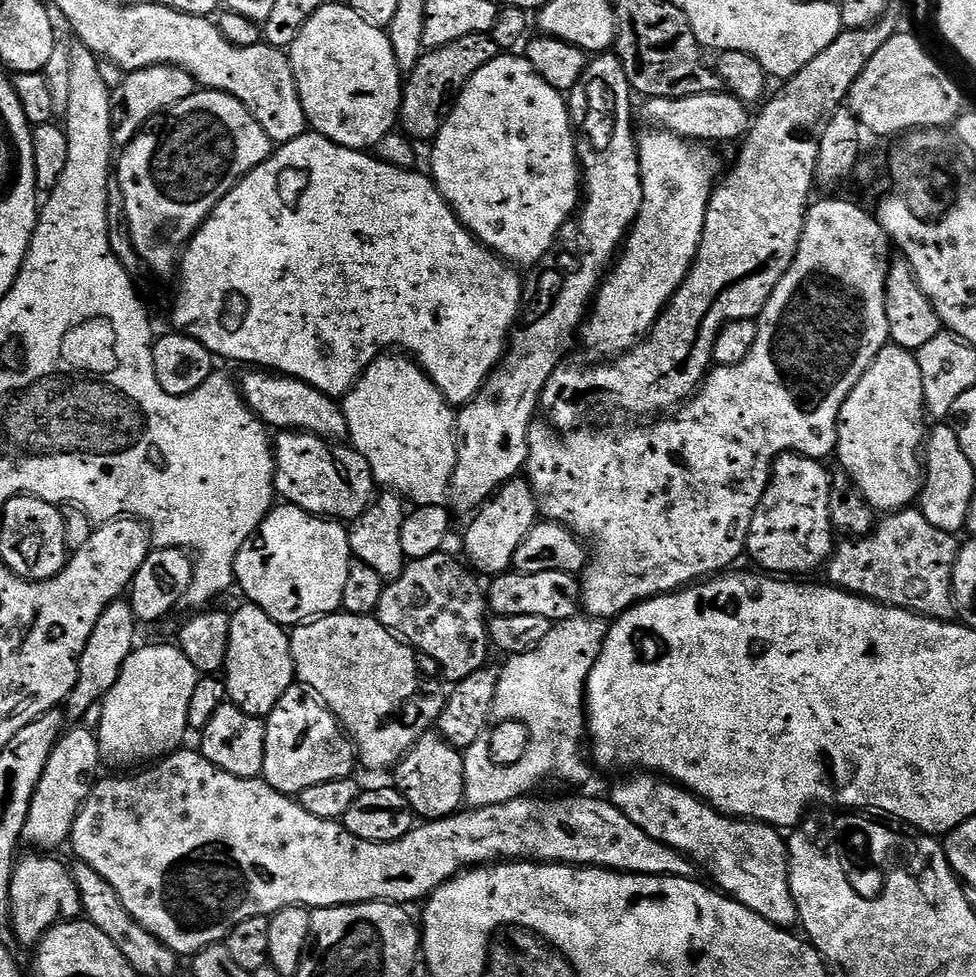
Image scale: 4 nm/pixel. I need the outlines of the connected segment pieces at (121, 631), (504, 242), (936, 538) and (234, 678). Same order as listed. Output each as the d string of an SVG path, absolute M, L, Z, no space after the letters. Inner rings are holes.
M127 599L115 600L106 610L102 610L102 618L98 618L98 626L94 626L94 634L86 642L86 650L82 650L78 662L78 682L66 701L66 716L69 721L83 721L86 710L90 706L101 703L106 693L118 682L118 674L122 674L122 666L126 658L137 647L136 628L138 621Z
M501 54L495 56L482 70L478 70L468 79L468 84L459 96L456 97L456 103L453 104L448 117L444 119L444 125L440 128L440 133L436 135L432 148L432 169L430 175L436 182L436 188L446 198L446 202L452 207L456 217L461 220L472 231L472 235L480 240L486 247L492 249L498 256L513 265L532 264L535 260L540 260L549 255L554 241L560 235L560 229L572 219L577 211L578 205L582 200L582 173L580 162L576 158L576 138L572 130L572 119L568 113L568 102L565 93L554 90L530 66L530 62L523 55L512 56L516 54Z
M909 506L885 515L867 536L841 539L833 547L832 556L826 565L826 580L834 588L874 600L877 604L905 608L920 616L928 616L931 620L948 622L957 615L956 599L952 596L952 571L957 551L958 540L953 533L938 530L938 526L930 526L919 507Z
M244 602L231 617L230 640L222 669L227 699L246 710L246 714L266 718L278 706L278 698L296 680L289 633L285 625L274 622L266 610L251 602Z

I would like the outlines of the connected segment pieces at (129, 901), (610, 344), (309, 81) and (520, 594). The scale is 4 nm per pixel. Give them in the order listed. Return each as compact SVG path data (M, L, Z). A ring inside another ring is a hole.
M177 750L145 767L137 776L124 774L121 780L97 779L92 792L86 798L86 802L80 807L80 813L74 823L72 823L72 835L70 837L70 848L76 851L76 860L86 862L110 886L114 886L114 894L122 902L122 906L130 915L136 919L140 925L154 938L158 938L170 951L175 952L177 957L191 957L198 950L202 950L208 944L219 944L228 935L228 931L238 922L246 922L246 918L255 916L274 915L278 910L289 908L299 904L309 910L317 908L341 908L343 904L367 904L369 902L387 902L409 906L415 900L423 901L431 896L433 890L440 888L447 880L453 876L459 876L465 870L487 866L497 862L519 862L521 860L531 860L542 864L571 864L573 866L587 866L590 868L606 868L614 872L627 872L629 876L677 876L678 878L693 879L697 875L698 869L688 857L678 850L650 838L646 830L634 826L622 810L614 807L611 799L599 800L596 796L560 796L557 800L535 800L535 795L525 794L516 800L502 802L494 806L482 806L481 808L469 807L453 815L444 816L441 820L430 820L420 822L413 826L401 840L386 842L385 844L375 844L366 842L354 834L345 830L343 823L326 818L314 818L314 814L306 814L302 806L293 797L283 796L278 790L274 790L262 778L247 780L246 778L234 778L234 774L226 774L221 768L215 768L205 756L201 756L199 751L184 752Z
M648 130L645 133L645 136L641 135L638 140L640 177L644 187L642 210L627 233L624 257L622 252L619 257L620 265L619 260L615 265L616 273L614 268L611 275L601 283L594 297L594 307L582 325L582 340L584 336L585 346L593 348L600 358L615 358L640 343L641 339L652 331L656 319L672 301L672 295L682 286L700 249L706 210L718 180L716 171L719 170L720 164L716 161L715 154L708 149L711 147L707 143L693 142L663 130Z
M321 3L306 26L302 26L298 38L294 38L287 53L294 70L302 110L308 116L313 133L333 140L343 148L372 150L379 140L386 138L386 134L397 127L400 119L402 73L394 58L388 33L378 26L370 26L370 22L366 22L366 18L359 16L347 3Z
M509 570L507 572L501 572L498 576L491 577L489 584L492 585L486 588L486 604L487 607L498 616L530 614L538 618L546 618L553 622L559 622L562 620L571 620L582 608L580 580L571 572L563 572L562 570L542 570L542 574L526 574L525 572Z

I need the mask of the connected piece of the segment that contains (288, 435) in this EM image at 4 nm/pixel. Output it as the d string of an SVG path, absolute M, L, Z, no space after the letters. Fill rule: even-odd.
M284 430L277 436L280 437L274 440L274 492L281 501L306 510L311 516L335 518L341 522L354 521L368 509L378 485L360 451L308 432Z

